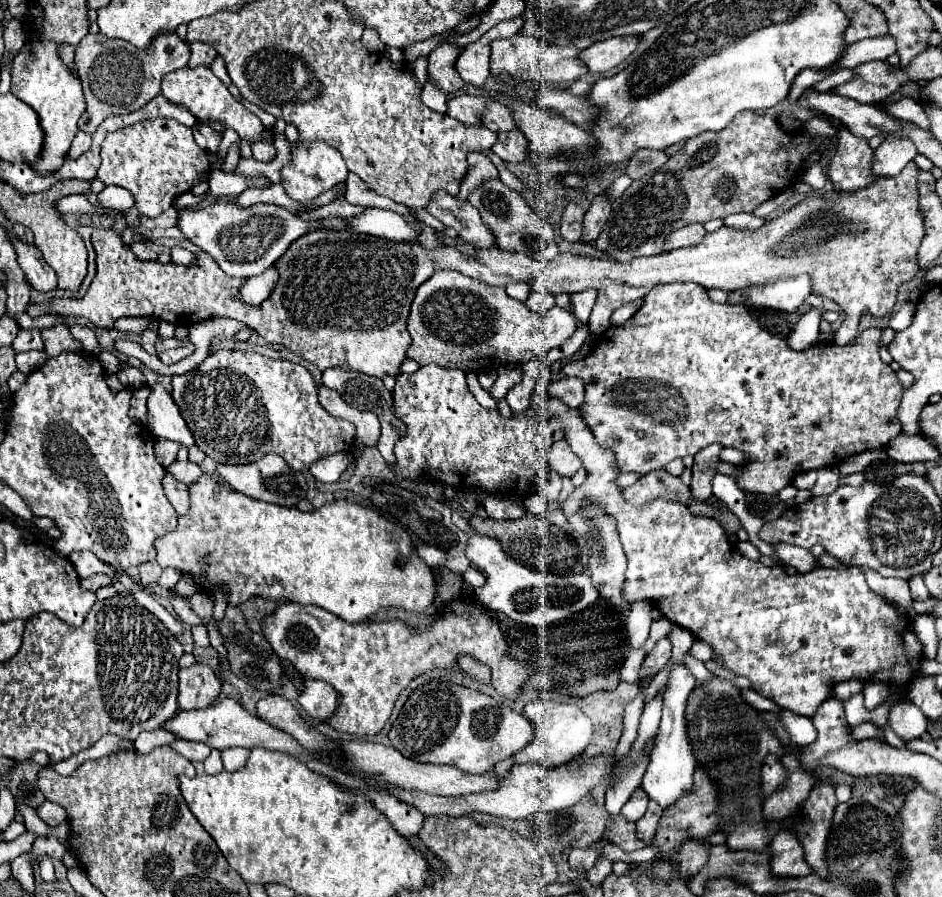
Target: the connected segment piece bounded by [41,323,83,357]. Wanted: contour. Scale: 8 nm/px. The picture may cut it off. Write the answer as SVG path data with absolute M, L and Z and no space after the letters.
M57 323L51 329L43 329L41 335L45 337L49 357L59 355L61 351L79 351L79 349L83 349L81 343L71 337L69 325L65 325L65 323Z

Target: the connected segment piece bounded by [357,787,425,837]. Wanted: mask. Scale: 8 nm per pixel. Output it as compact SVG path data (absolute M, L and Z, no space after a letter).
M361 787L357 791L359 793L367 793L375 801L377 809L387 815L387 819L391 821L391 825L403 837L415 837L415 835L419 835L419 831L423 827L423 819L425 819L425 815L419 813L419 809L415 809L413 805L403 803L403 801L391 797L391 795L379 795L379 793L375 793L375 791L367 789L367 787Z

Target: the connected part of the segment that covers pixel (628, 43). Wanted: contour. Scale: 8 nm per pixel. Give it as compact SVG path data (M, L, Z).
M611 37L605 41L599 41L587 49L581 51L583 63L589 67L591 73L603 73L607 69L617 67L623 63L639 45L639 37Z

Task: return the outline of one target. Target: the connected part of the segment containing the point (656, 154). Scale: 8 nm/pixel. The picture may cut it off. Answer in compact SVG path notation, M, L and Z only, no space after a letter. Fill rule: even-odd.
M641 149L627 161L627 175L631 179L641 179L643 175L661 169L667 163L667 155L663 151L653 149Z

